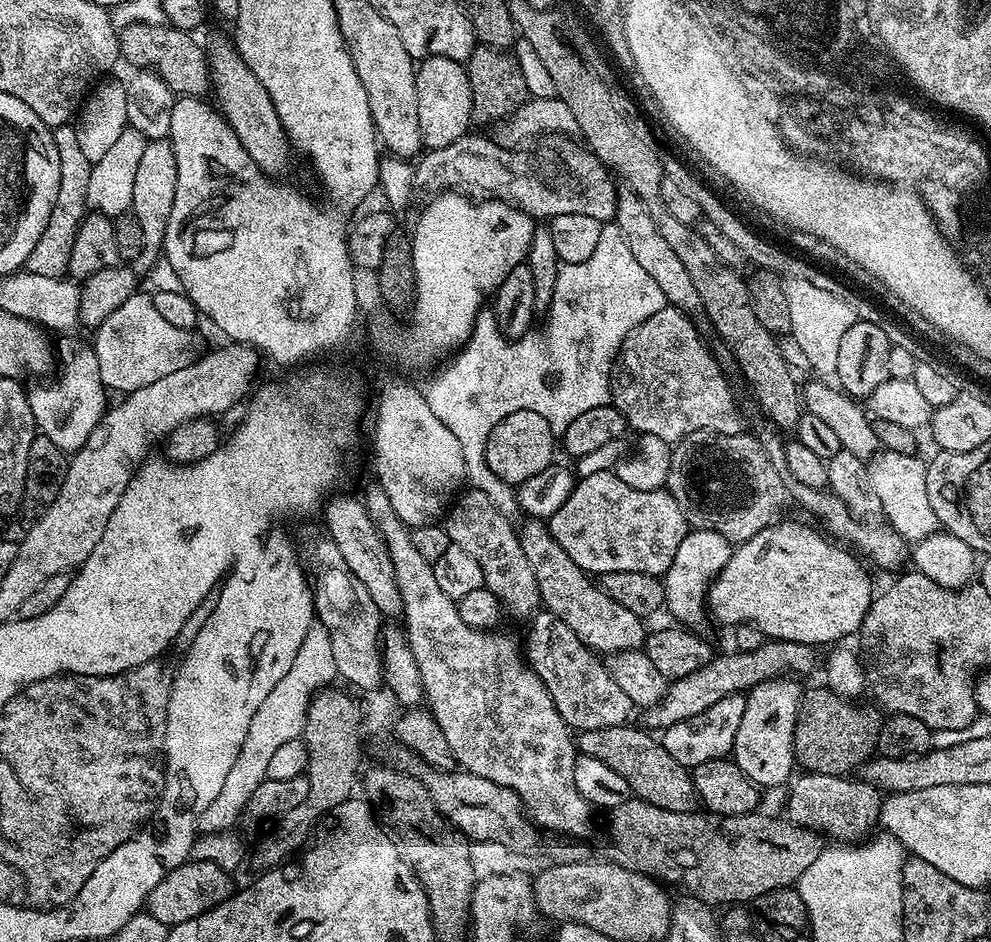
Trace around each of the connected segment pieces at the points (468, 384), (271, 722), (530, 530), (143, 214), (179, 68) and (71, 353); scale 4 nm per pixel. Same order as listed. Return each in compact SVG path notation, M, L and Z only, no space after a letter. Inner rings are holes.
M614 222L605 223L600 230L598 246L594 246L594 254L590 254L586 262L561 263L558 282L554 282L552 305L546 313L548 325L545 326L544 333L535 336L535 331L529 330L520 339L509 340L500 333L495 316L477 316L476 324L472 327L476 340L467 340L447 361L449 364L429 382L428 388L426 387L430 410L434 410L434 414L438 416L444 416L444 424L448 428L456 428L456 420L460 420L460 428L468 428L468 432L476 432L476 436L480 436L480 432L490 434L491 428L484 424L484 416L500 412L500 404L504 404L504 408L513 408L512 400L516 400L517 406L524 404L524 396L540 388L540 384L528 384L528 376L536 380L536 372L544 372L544 368L552 364L552 368L556 368L556 392L560 392L560 396L556 396L556 413L551 414L552 430L553 433L563 434L566 426L574 422L578 414L594 406L609 403L610 381L622 342L630 334L630 330L646 322L650 314L658 314L658 310L665 307L666 301L662 290L658 290L658 282L654 282L654 278L650 278L650 274L642 270L638 258L630 254L630 246L626 246L622 230L618 230ZM572 312L576 312L576 320L568 320ZM512 348L520 348L520 352L516 352L516 360L512 360Z
M314 622L310 630L306 630L306 638L302 638L302 646L294 658L290 670L278 681L278 686L266 694L266 698L258 705L254 718L250 718L250 730L246 730L246 742L242 742L242 750L238 750L238 758L230 770L214 802L202 810L198 818L198 829L203 834L218 834L235 829L236 819L239 821L244 815L246 802L250 794L258 790L263 780L268 779L266 769L275 752L285 742L294 742L304 735L306 714L313 696L321 688L327 688L337 679L338 673L334 666L334 650L330 646L330 634L323 624ZM333 679L333 680L332 680Z
M531 518L525 519L518 528L519 540L526 558L533 568L537 579L540 604L552 612L559 620L566 622L574 634L593 652L611 654L613 652L635 652L643 649L646 635L645 621L639 616L630 614L626 606L618 606L589 573L580 569L570 556L554 542L548 533L547 523Z
M162 139L145 143L141 161L138 162L137 177L134 178L130 206L130 214L136 220L141 240L138 256L134 260L134 268L140 274L149 273L163 253L166 226L169 225L176 189L177 163L171 141Z
M133 24L119 33L120 54L133 64L133 69L152 69L166 82L177 97L203 97L212 83L205 49L192 41L193 37L180 28L161 24Z
M80 344L70 345L64 352L60 377L49 384L27 389L30 410L34 414L39 435L50 438L50 442L54 442L54 446L58 446L65 454L76 452L84 445L106 411L106 389L98 370L96 354L85 345L84 348Z

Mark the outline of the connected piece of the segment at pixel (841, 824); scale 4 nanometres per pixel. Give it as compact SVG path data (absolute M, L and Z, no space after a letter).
M804 772L797 775L787 789L789 790L788 813L786 813L788 823L811 826L821 833L829 832L830 835L837 836L840 839L837 841L840 842L856 842L867 837L873 831L871 828L880 824L882 792L871 780L852 779L856 778L817 772Z

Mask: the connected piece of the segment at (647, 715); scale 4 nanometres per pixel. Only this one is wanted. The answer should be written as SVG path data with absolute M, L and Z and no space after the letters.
M769 639L758 646L758 650L729 656L717 655L706 666L694 670L694 674L686 674L686 678L671 681L664 697L657 704L643 709L643 727L648 730L663 730L686 718L694 718L694 714L702 714L702 710L710 710L710 706L714 706L714 702L722 702L722 698L746 694L751 688L767 680L784 678L789 674L804 678L807 672L816 668L816 652L817 649L811 644Z

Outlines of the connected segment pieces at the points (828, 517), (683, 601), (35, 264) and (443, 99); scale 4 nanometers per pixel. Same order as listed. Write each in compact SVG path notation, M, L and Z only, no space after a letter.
M767 427L762 429L761 432L758 432L758 439L762 450L766 450L770 462L774 462L774 470L778 470L778 474L784 477L784 486L787 495L791 499L793 496L806 511L813 512L833 532L833 534L831 533L833 537L845 536L850 543L857 544L878 567L901 567L900 569L903 569L905 567L903 564L905 563L907 565L910 560L909 541L901 538L887 522L880 522L880 525L876 525L876 522L869 522L867 519L853 516L851 510L837 496L832 495L831 491L802 486L802 482L798 482L798 478L788 475L788 471L786 470L786 450L784 449L786 443L785 437L780 437L783 435L775 427Z
M692 528L682 538L678 550L674 554L674 562L670 562L670 570L664 573L664 602L666 612L673 616L675 623L689 629L699 629L699 624L706 620L706 601L708 587L720 571L730 562L733 545L728 543L722 534L714 534L714 530Z
M71 123L55 128L52 137L54 146L58 149L58 198L54 198L54 210L50 210L50 222L46 222L42 238L38 238L34 250L30 250L30 258L26 258L24 263L24 268L30 274L46 274L46 278L63 277L67 273L70 250L76 241L76 232L86 216L86 186L90 186L90 170L93 165L93 161L88 160L82 151L78 134Z
M428 56L419 61L416 69L418 90L418 126L422 130L423 147L431 150L450 146L458 138L469 135L473 127L472 103L474 94L470 90L468 69L463 63L445 56Z

